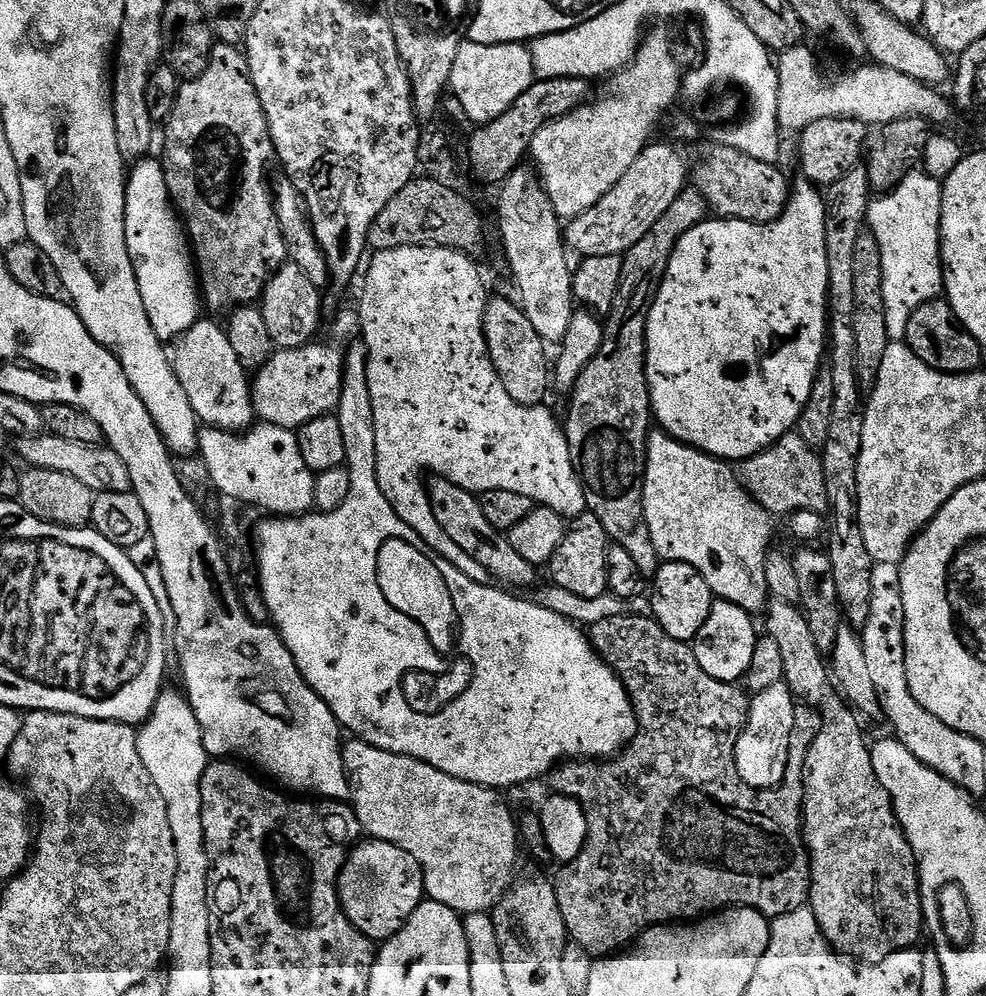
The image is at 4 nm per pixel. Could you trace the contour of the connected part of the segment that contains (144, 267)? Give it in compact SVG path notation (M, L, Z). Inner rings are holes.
M149 158L135 161L127 173L124 193L126 246L150 326L161 342L175 342L201 319L202 293L187 231L166 186L163 163Z

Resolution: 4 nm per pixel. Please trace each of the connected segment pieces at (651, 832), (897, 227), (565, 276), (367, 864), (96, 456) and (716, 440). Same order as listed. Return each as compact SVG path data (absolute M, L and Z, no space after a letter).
M651 615L644 616L604 616L596 625L593 626L592 632L590 628L590 639L593 648L599 652L601 658L611 666L616 672L616 676L624 684L624 688L628 691L628 696L632 700L632 708L636 711L636 723L638 731L635 736L631 737L630 743L615 758L605 758L602 760L586 760L583 758L569 758L556 765L550 773L550 781L552 780L551 791L557 796L569 796L580 801L582 810L586 814L586 822L588 823L588 833L586 834L586 842L584 848L578 854L578 858L567 861L563 865L564 868L560 872L560 877L554 880L556 889L556 897L558 898L558 910L562 910L562 922L566 926L571 943L582 946L582 950L586 950L594 958L607 958L621 950L627 949L629 945L635 941L636 937L641 936L647 928L651 928L653 924L670 924L673 922L695 922L705 914L715 913L717 910L739 906L742 908L753 908L761 912L763 916L775 918L782 914L790 914L794 910L805 907L808 904L808 895L810 894L810 886L812 885L812 863L808 857L808 847L804 845L804 763L806 762L806 754L810 754L810 746L820 733L821 719L819 712L811 706L800 706L796 710L796 721L794 722L794 734L792 735L792 753L788 759L786 766L786 774L784 780L776 788L752 788L746 782L742 782L742 778L736 769L736 747L738 746L738 738L742 734L742 730L748 721L748 705L750 696L743 687L736 684L727 684L718 678L710 678L710 674L706 674L706 670L702 670L702 666L698 666L698 658L692 653L691 647L683 640L675 640L670 638L670 634L666 634L666 630L662 630L662 626L657 620L652 619Z
M917 170L911 172L892 192L877 195L868 205L867 227L878 238L878 250L882 250L882 294L886 302L886 330L889 341L903 341L913 310L945 295L944 260L940 256L943 193L941 181L935 180L923 170Z
M523 164L499 187L496 202L498 228L508 264L518 288L518 303L524 309L530 326L538 330L545 345L556 346L566 338L574 311L572 271L566 262L567 245L561 217L543 190L533 167Z
M371 838L361 839L349 851L336 883L336 892L340 896L344 917L357 932L373 942L383 942L398 934L410 914L414 914L426 899L424 872L418 862L414 862L406 850Z
M51 434L25 436L15 441L25 465L46 470L58 470L62 474L70 474L70 478L78 478L78 482L90 486L92 492L131 492L130 470L126 470L126 462L118 458L113 448L104 444L86 446L86 442L69 442L66 438L58 438Z
M805 178L798 179L788 197L784 213L769 224L755 224L741 220L709 218L694 230L682 234L670 266L664 275L662 286L654 298L646 330L646 378L652 399L652 414L655 423L668 435L689 444L708 456L716 456L725 462L739 462L758 455L774 442L778 442L787 432L795 429L806 402L810 402L810 392L816 375L822 370L826 360L828 343L828 267L826 266L826 210L824 192Z

